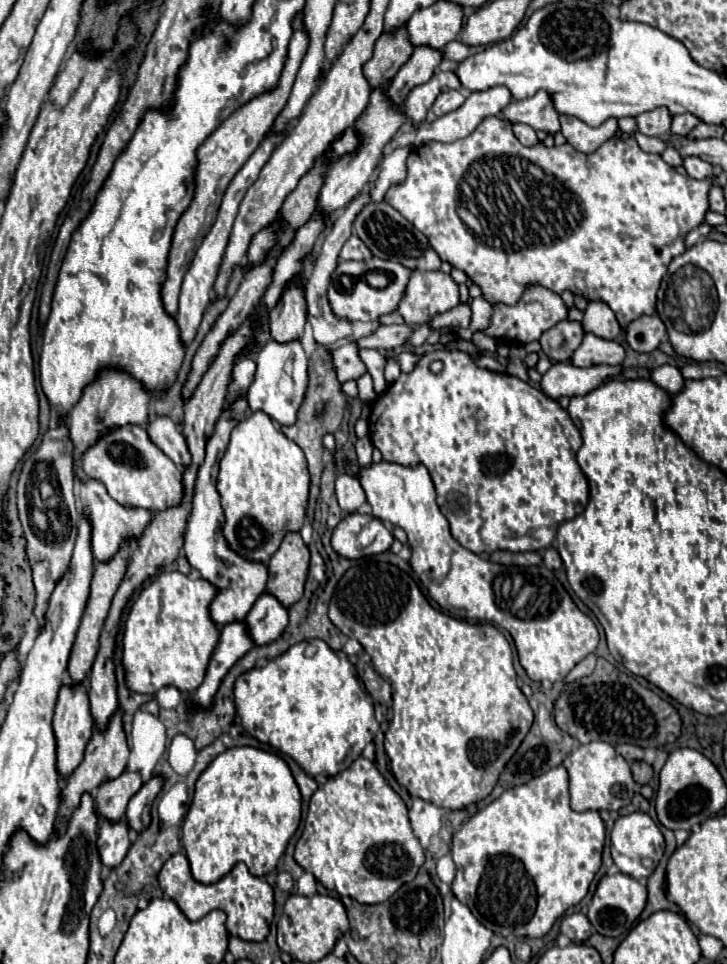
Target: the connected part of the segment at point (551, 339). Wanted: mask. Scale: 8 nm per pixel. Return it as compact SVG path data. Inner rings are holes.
M562 320L560 324L556 324L554 328L550 328L548 332L542 334L540 344L550 360L568 362L572 358L572 354L576 352L576 348L580 346L584 334L586 332L582 328L582 322Z

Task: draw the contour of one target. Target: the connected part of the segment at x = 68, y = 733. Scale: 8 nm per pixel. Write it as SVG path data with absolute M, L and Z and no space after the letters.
M88 684L80 686L62 686L58 694L58 704L54 712L54 736L56 736L56 770L60 774L60 782L68 778L74 768L80 764L84 758L84 748L88 746L88 740L92 738L94 732L94 720L90 716L90 706L88 706Z

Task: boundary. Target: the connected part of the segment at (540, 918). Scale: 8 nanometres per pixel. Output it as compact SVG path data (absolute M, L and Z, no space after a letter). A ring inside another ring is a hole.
M564 766L552 768L528 784L506 790L454 832L450 854L456 864L456 878L452 892L494 934L542 938L570 906L576 906L588 894L590 882L602 864L604 840L606 828L600 814L574 812L568 800L568 772Z

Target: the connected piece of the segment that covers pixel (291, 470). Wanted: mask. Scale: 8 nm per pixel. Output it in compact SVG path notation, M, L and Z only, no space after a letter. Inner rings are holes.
M254 412L250 414L248 420L236 424L226 454L220 460L220 474L218 474L218 492L226 516L222 532L228 546L246 560L266 564L288 532L300 532L306 518L308 484L310 484L310 474L306 468L304 452L296 442L288 440L264 412Z

